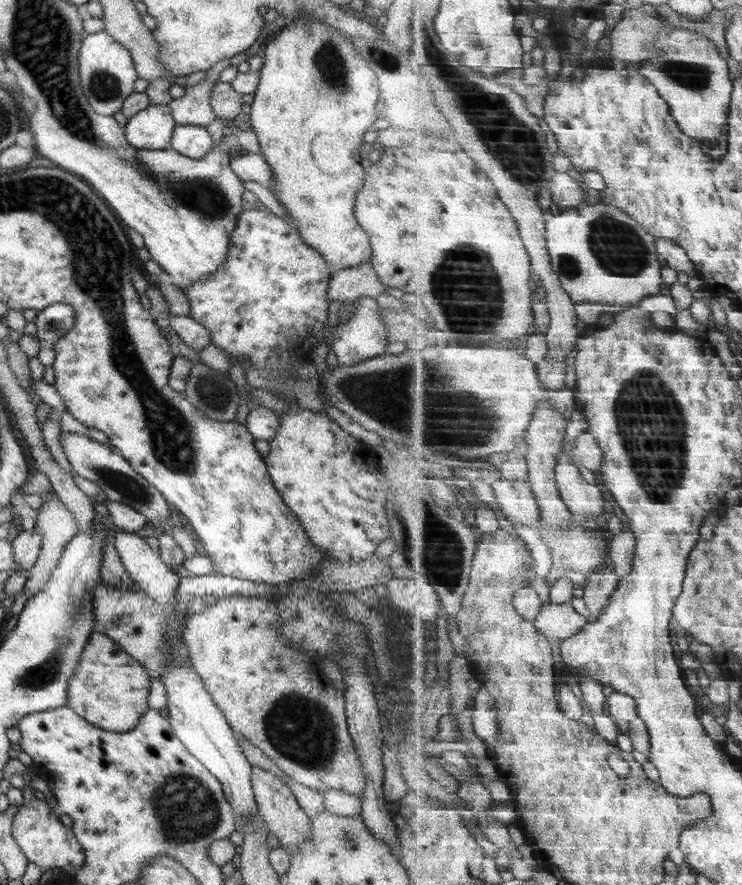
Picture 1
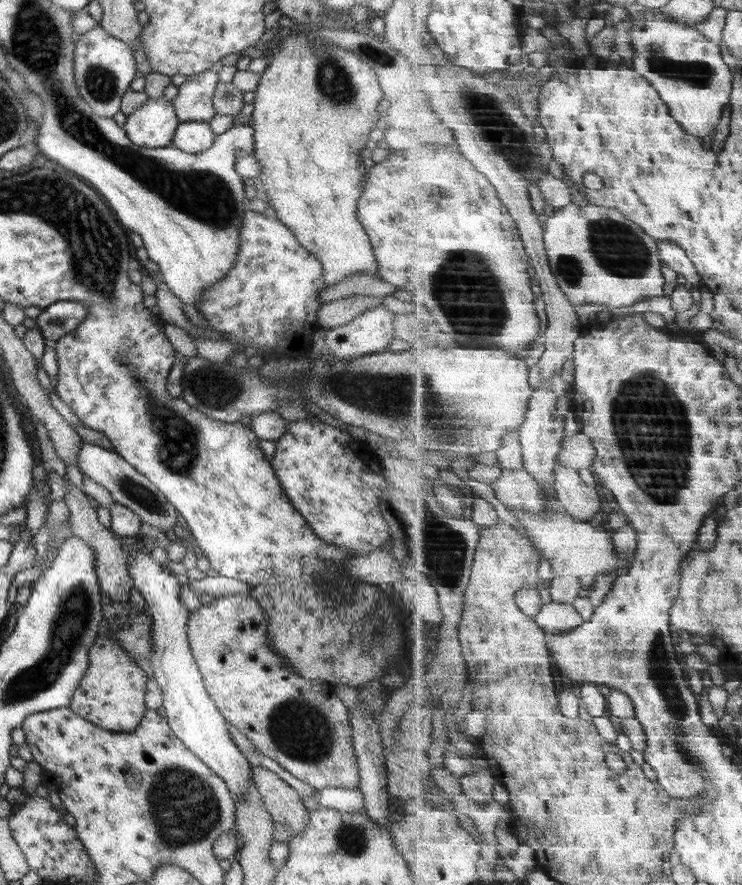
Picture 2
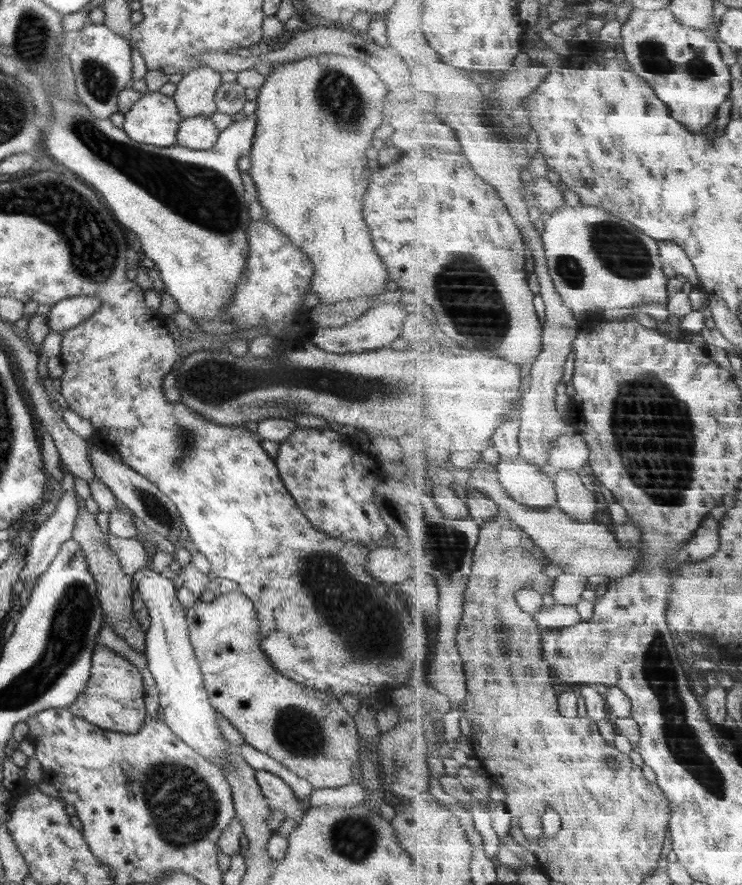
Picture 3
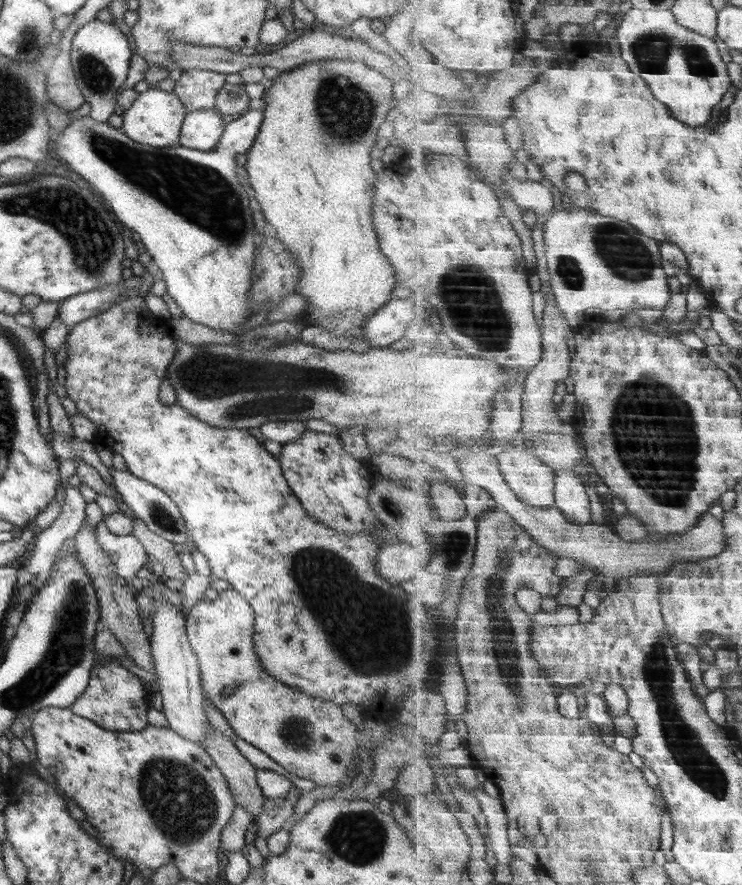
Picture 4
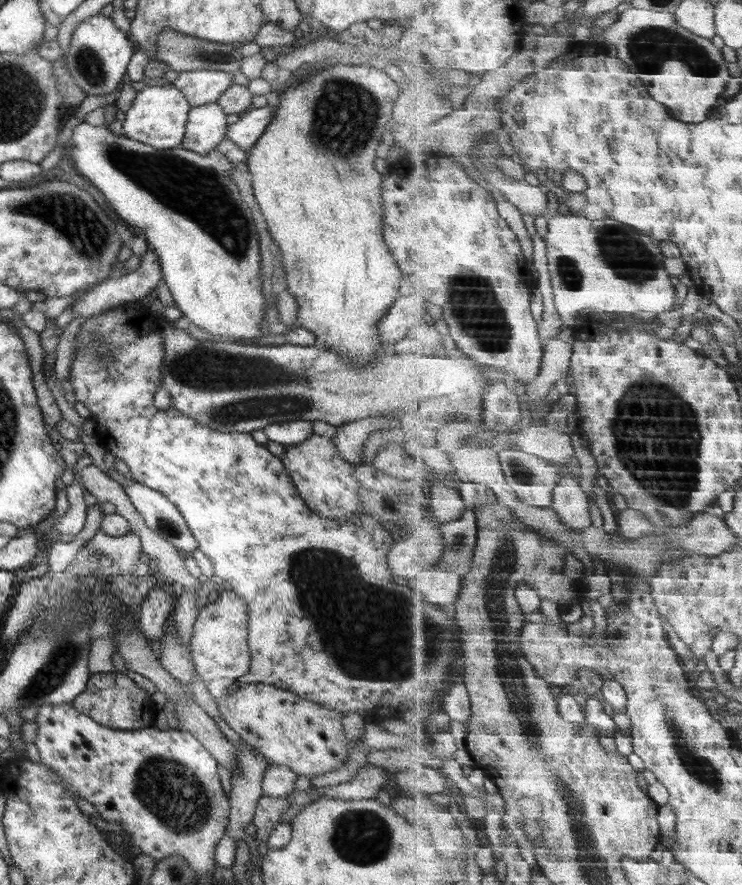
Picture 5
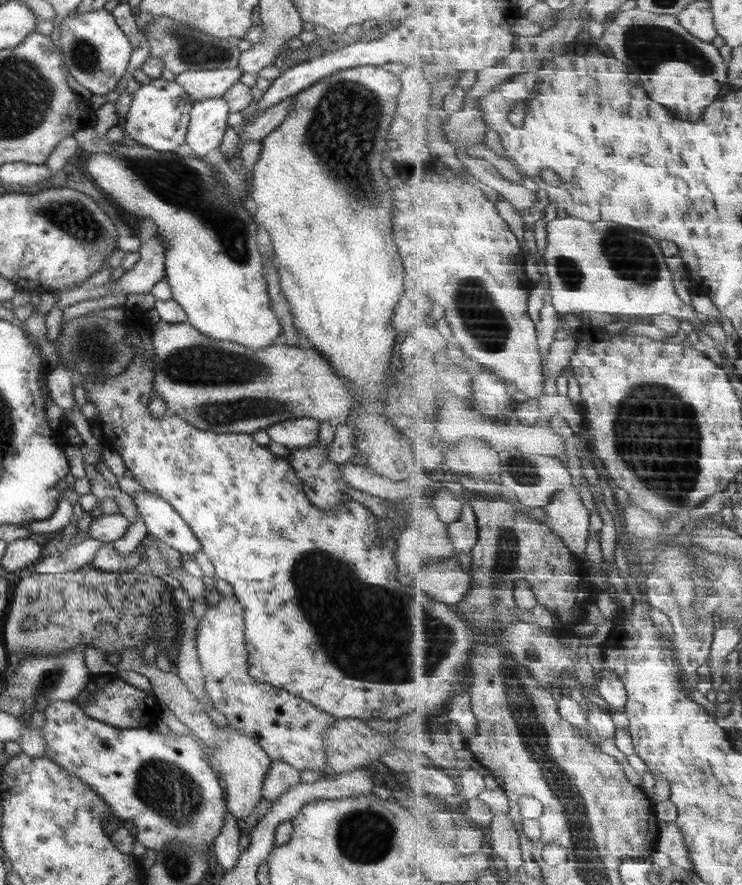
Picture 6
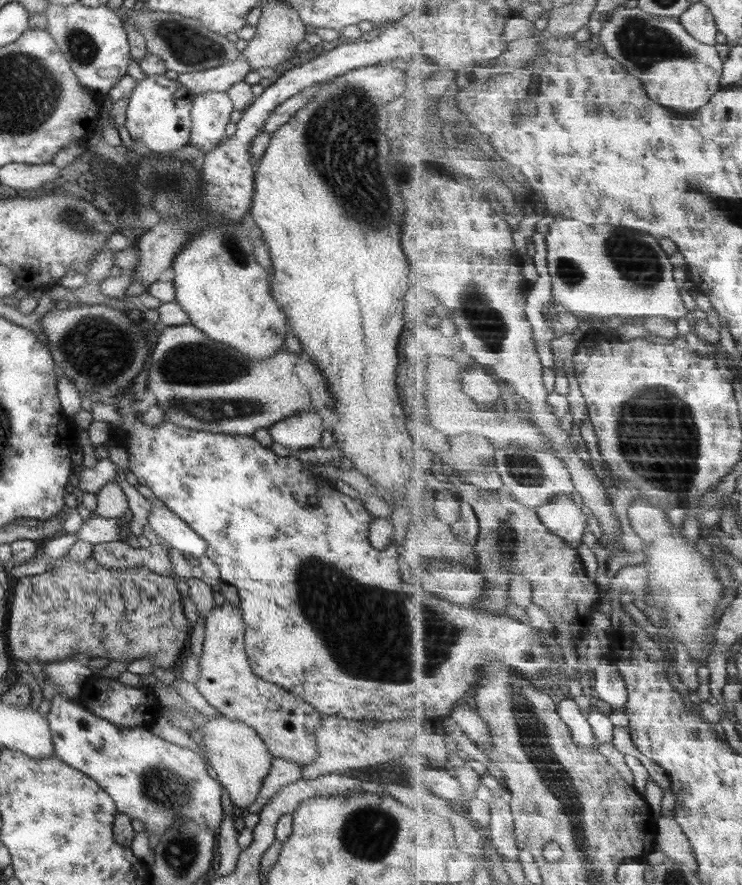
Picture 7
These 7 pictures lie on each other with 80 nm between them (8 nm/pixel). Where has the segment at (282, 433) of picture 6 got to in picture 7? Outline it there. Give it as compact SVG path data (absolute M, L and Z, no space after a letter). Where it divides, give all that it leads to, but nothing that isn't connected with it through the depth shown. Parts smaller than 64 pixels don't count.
M304 410L271 424L267 432L273 443L281 444L288 450L311 449L318 446L321 433L321 417L315 410Z

